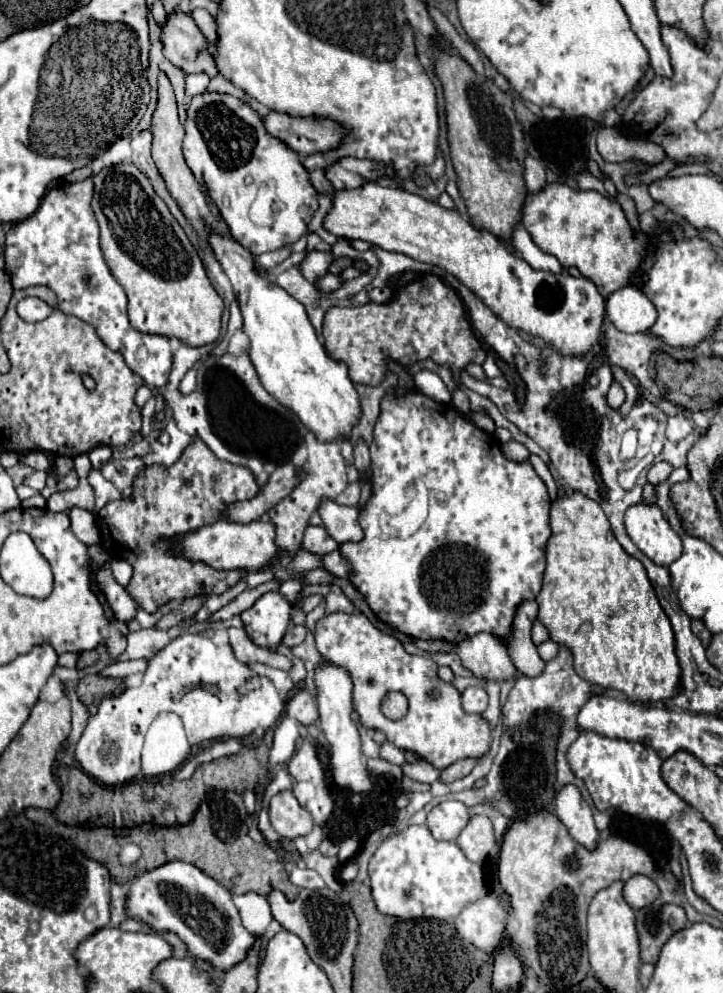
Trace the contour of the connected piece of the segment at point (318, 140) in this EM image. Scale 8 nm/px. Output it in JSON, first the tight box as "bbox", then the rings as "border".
{"bbox":[263,111,345,159],"border":[[[269,111],[263,117],[265,131],[285,143],[289,149],[293,149],[301,159],[305,159],[311,153],[333,149],[341,143],[345,137],[343,129],[327,119],[299,119],[285,113]]]}

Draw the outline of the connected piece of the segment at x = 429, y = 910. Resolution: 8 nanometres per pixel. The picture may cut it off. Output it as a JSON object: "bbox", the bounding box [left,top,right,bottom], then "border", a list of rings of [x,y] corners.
{"bbox":[369,825,485,921],"border":[[[411,825],[405,831],[393,835],[391,839],[385,839],[369,861],[369,877],[377,909],[385,915],[393,915],[399,919],[419,917],[433,917],[441,921],[453,919],[461,913],[463,907],[467,907],[471,901],[477,901],[485,893],[481,867],[469,861],[455,841],[433,839],[431,831],[425,825]]]}

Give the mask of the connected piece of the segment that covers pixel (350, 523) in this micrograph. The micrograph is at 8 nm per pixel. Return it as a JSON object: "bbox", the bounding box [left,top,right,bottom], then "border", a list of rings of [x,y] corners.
{"bbox":[319,501,363,545],"border":[[[323,501],[323,505],[319,507],[319,515],[325,523],[327,533],[337,539],[339,545],[347,543],[347,541],[361,541],[363,539],[363,531],[359,527],[359,513],[357,506],[337,505],[335,501]]]}

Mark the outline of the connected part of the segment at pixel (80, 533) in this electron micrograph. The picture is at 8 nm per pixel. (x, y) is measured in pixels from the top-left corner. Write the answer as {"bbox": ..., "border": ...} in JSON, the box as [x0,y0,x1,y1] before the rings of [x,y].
{"bbox":[69,507,99,545],"border":[[[73,507],[71,513],[69,513],[69,519],[71,519],[71,527],[73,527],[73,533],[85,543],[85,545],[95,545],[99,543],[99,525],[97,525],[97,519],[93,513],[85,511],[85,509],[79,509],[79,507]]]}

